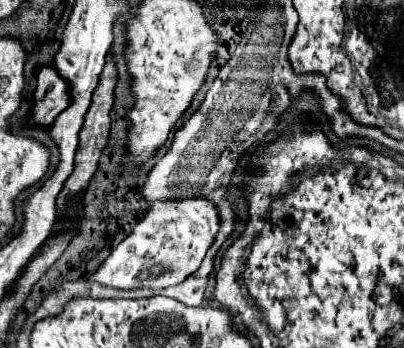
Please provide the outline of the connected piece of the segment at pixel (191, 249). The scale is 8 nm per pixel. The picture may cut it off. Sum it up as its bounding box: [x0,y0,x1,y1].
[89,199,219,289]

